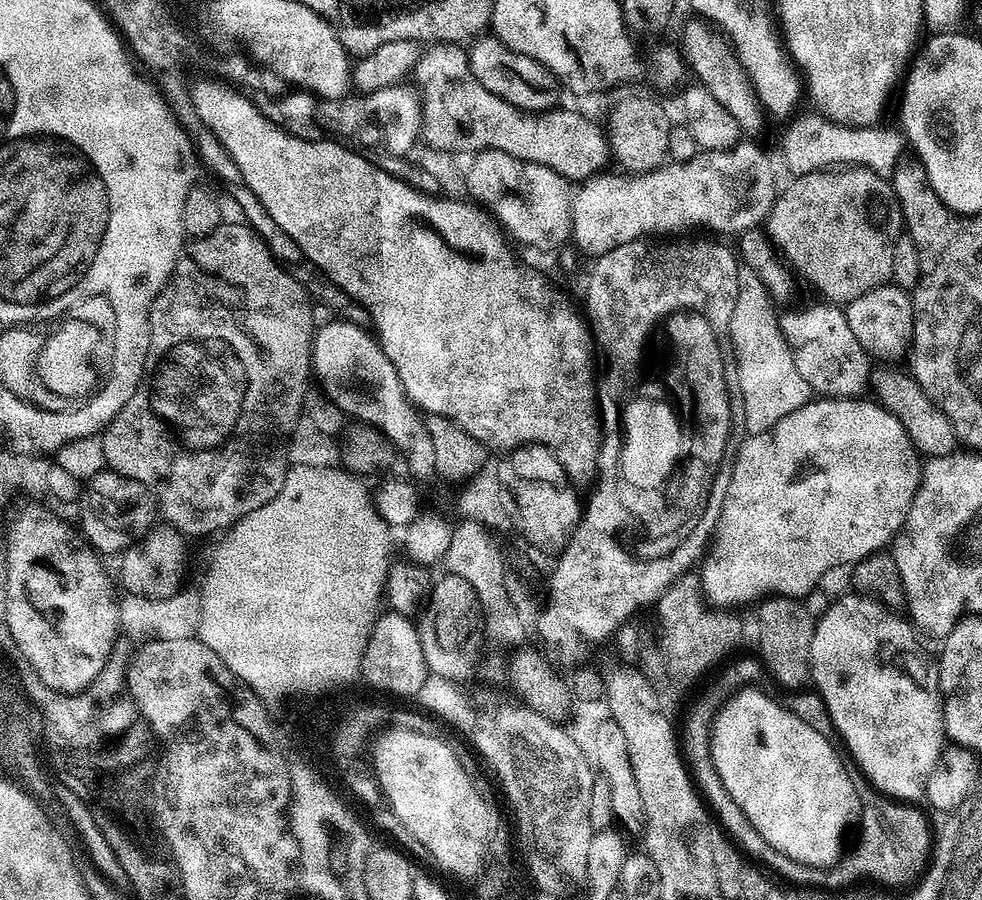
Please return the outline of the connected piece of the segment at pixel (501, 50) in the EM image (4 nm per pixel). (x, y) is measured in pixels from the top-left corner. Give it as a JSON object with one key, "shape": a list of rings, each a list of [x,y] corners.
{"shape":[[[492,34],[473,39],[467,53],[474,78],[478,78],[478,82],[482,82],[482,86],[486,86],[490,94],[510,102],[524,112],[546,112],[549,108],[557,107],[559,100],[556,99],[562,93],[561,85],[555,74],[534,57],[510,50]]]}

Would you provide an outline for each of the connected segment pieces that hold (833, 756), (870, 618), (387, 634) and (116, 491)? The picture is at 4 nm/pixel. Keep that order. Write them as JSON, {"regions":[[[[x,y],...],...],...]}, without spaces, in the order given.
{"regions":[[[[747,686],[731,693],[724,703],[720,705],[720,710],[712,721],[712,761],[714,766],[717,767],[718,777],[721,778],[723,785],[726,786],[726,791],[730,794],[730,798],[734,798],[738,802],[739,809],[750,820],[750,826],[754,826],[754,830],[758,830],[758,834],[762,834],[762,838],[766,838],[766,842],[770,842],[770,846],[774,846],[774,850],[778,850],[803,864],[825,869],[829,864],[836,863],[842,855],[840,843],[844,840],[844,831],[851,824],[853,827],[854,821],[860,815],[860,795],[856,792],[854,782],[850,782],[850,774],[848,773],[848,764],[845,757],[843,755],[840,757],[836,753],[836,748],[832,745],[833,741],[827,736],[818,734],[818,730],[814,730],[814,726],[806,726],[806,722],[802,722],[802,718],[798,718],[798,714],[794,714],[791,707],[781,704],[774,697],[767,696],[766,693],[759,692],[756,688],[747,688]]],[[[851,594],[852,596],[840,596],[829,603],[826,614],[822,614],[816,620],[816,629],[814,630],[814,638],[810,642],[810,680],[814,685],[815,691],[826,702],[828,713],[832,719],[832,724],[836,727],[839,739],[844,739],[844,744],[848,747],[847,755],[851,757],[855,764],[864,772],[864,777],[868,779],[869,784],[878,792],[883,792],[885,796],[901,802],[916,802],[921,799],[926,790],[926,782],[930,778],[930,770],[934,770],[934,766],[938,762],[938,758],[946,750],[946,737],[944,735],[944,702],[940,699],[940,692],[920,692],[914,688],[914,684],[910,682],[910,692],[904,692],[904,698],[900,688],[904,690],[904,676],[898,674],[898,668],[882,668],[886,666],[888,658],[894,658],[894,654],[923,654],[926,651],[925,645],[920,643],[917,629],[913,627],[907,619],[905,621],[900,614],[893,609],[884,607],[879,600],[873,600],[871,596],[863,594]]],[[[388,610],[376,617],[370,630],[366,650],[362,654],[360,676],[372,688],[392,696],[416,698],[422,684],[430,679],[426,658],[422,658],[422,642],[416,624],[409,617]]],[[[111,470],[97,473],[83,485],[79,506],[81,533],[97,553],[104,556],[117,555],[135,544],[153,527],[158,516],[156,501],[142,482],[134,482],[134,478],[126,478]]]]}

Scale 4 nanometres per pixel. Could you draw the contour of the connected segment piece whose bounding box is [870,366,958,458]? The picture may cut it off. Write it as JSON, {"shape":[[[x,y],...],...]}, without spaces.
{"shape":[[[896,366],[876,367],[870,372],[870,392],[873,392],[871,395],[875,403],[883,406],[890,414],[894,414],[898,422],[902,422],[902,426],[915,440],[917,449],[928,458],[948,456],[957,451],[956,431],[954,426],[950,426],[950,418],[946,418],[946,414],[942,414],[940,407],[926,394],[926,390],[922,390],[920,383],[912,377],[911,371],[899,372]]]}

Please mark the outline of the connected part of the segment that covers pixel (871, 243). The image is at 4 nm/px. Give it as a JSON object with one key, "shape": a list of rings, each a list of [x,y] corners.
{"shape":[[[850,166],[797,176],[777,195],[764,222],[772,246],[799,276],[804,276],[825,301],[846,306],[854,298],[891,281],[893,250],[903,231],[900,204],[891,181],[869,168]]]}

